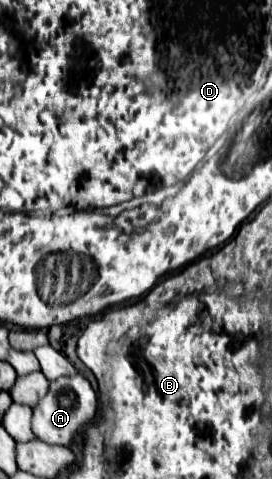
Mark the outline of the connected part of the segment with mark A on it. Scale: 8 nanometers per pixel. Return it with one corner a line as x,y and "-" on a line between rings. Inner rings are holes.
63,376
59,380
49,382
47,396
39,400
33,408
33,434
49,444
63,444
69,446
73,438
81,432
81,428
95,418
97,412
97,394
91,388
91,384
81,376

